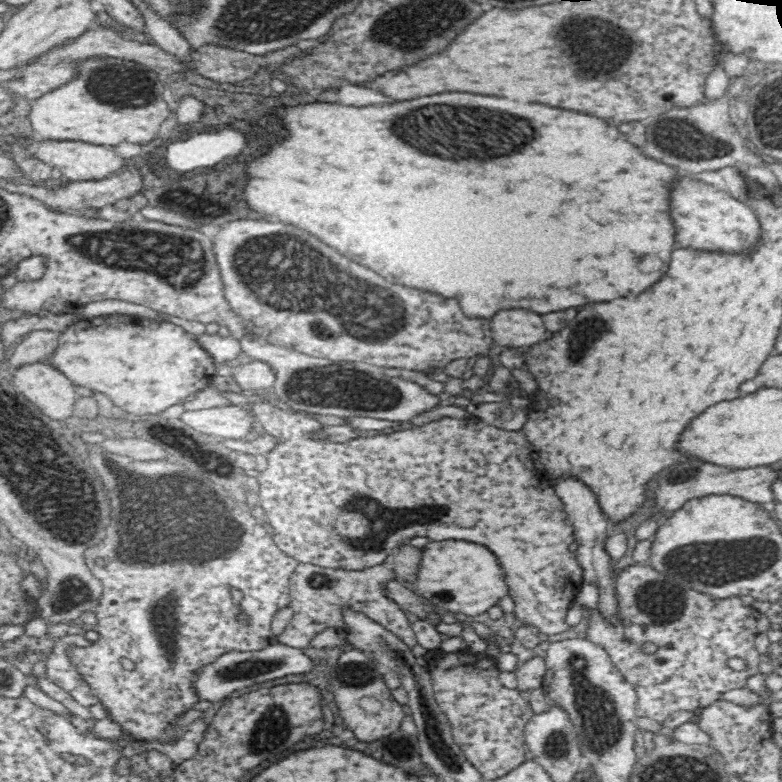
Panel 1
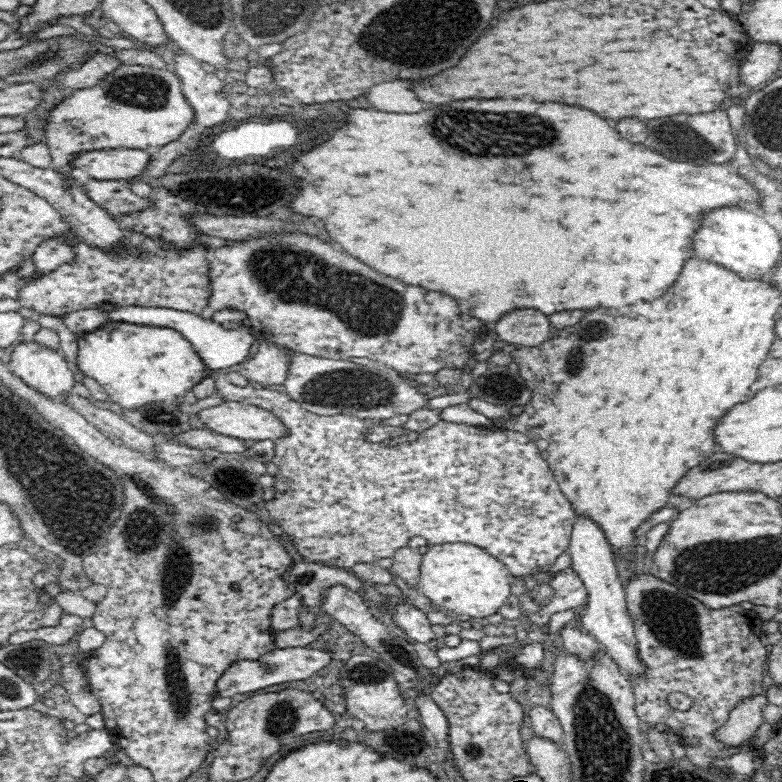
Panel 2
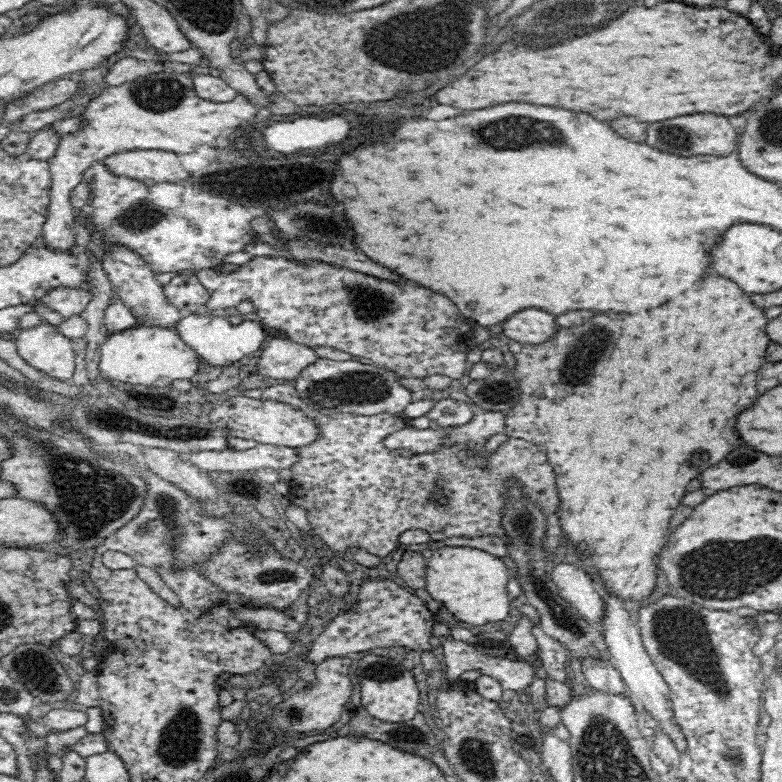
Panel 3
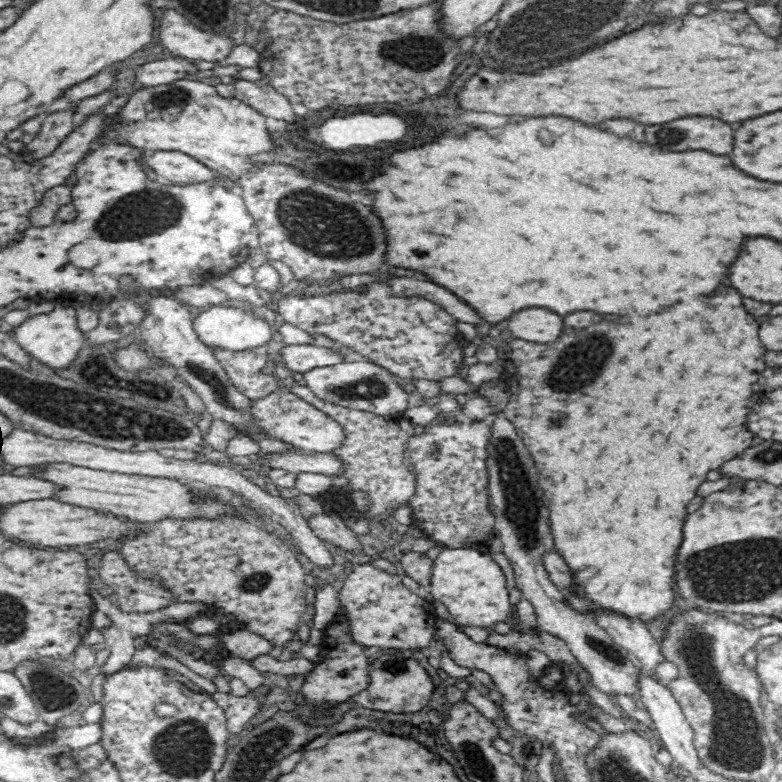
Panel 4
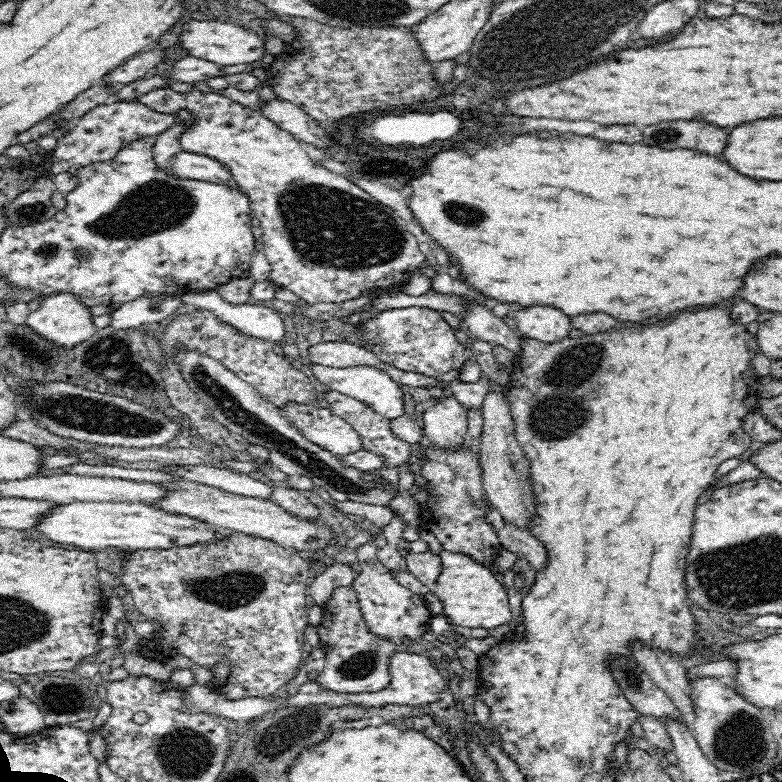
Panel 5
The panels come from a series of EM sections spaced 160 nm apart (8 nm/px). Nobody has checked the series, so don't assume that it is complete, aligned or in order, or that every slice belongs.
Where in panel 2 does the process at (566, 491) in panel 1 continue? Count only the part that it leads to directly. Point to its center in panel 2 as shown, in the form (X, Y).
(607, 618)

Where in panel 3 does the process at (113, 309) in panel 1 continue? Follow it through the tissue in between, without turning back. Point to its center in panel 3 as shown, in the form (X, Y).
(216, 341)

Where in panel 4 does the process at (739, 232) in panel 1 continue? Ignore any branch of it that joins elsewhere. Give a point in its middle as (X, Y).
(773, 273)

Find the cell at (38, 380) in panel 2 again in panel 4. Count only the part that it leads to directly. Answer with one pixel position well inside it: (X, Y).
(52, 339)

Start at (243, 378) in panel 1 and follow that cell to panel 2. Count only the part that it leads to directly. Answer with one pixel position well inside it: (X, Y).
(270, 365)

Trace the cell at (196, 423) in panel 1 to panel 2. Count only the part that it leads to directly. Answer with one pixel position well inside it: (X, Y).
(243, 422)

